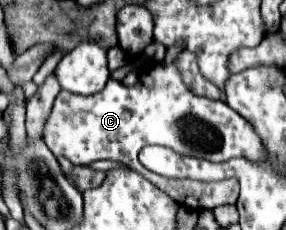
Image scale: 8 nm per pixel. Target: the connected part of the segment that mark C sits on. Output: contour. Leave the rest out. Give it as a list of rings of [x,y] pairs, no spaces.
[[[156,63],[140,71],[136,85],[130,87],[110,79],[100,93],[88,97],[60,91],[46,121],[44,143],[56,157],[66,155],[66,159],[74,165],[90,165],[96,159],[112,159],[126,163],[128,167],[132,163],[134,171],[144,175],[158,189],[166,191],[180,205],[196,211],[236,203],[238,181],[160,177],[138,161],[138,153],[146,145],[162,145],[180,155],[192,155],[210,163],[222,163],[232,157],[246,157],[250,161],[266,157],[266,149],[254,129],[224,101],[194,95],[182,81],[182,73],[176,63]]]

